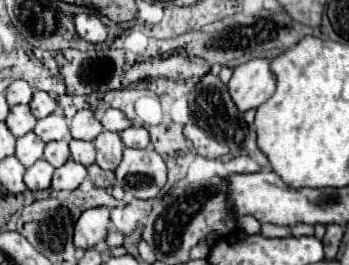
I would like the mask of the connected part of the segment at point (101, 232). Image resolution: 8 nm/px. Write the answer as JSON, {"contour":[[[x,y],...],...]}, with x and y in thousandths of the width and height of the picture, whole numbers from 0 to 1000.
{"contour":[[[307,781],[249,789],[215,842],[215,932],[261,940],[289,925],[289,909],[301,909],[307,894],[307,857],[312,857]]]}

